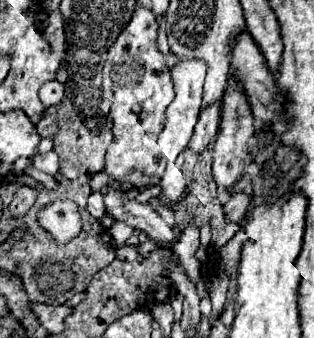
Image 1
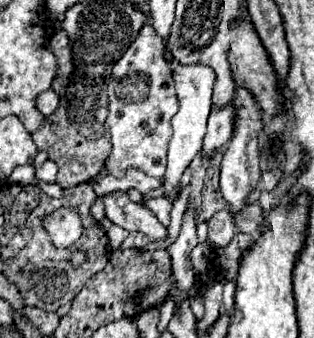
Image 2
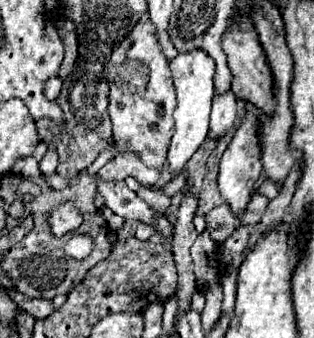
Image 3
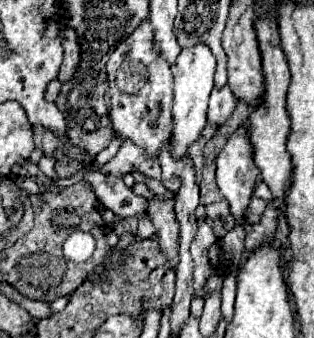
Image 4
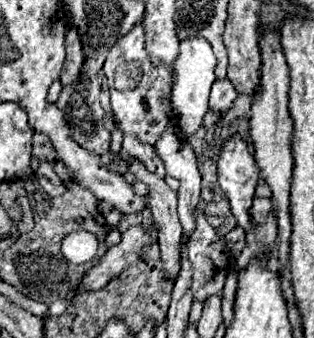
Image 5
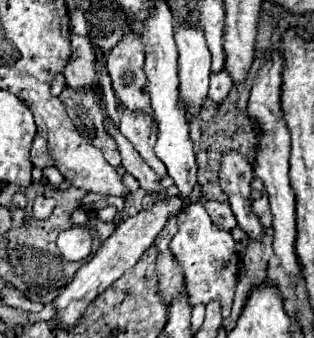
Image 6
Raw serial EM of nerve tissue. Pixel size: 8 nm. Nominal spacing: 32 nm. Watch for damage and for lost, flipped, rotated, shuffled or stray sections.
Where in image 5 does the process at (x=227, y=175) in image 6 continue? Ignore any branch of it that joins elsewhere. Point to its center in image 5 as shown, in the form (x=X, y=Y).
(x=238, y=171)

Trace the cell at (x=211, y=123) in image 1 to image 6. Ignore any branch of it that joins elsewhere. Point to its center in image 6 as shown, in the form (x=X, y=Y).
(x=221, y=85)

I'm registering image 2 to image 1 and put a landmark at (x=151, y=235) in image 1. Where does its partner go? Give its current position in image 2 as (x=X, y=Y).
(x=146, y=239)

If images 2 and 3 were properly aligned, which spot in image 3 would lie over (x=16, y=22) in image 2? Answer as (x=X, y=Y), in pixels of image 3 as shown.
(x=22, y=8)

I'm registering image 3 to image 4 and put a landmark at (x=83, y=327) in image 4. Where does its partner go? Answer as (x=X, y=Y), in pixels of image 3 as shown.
(x=80, y=326)

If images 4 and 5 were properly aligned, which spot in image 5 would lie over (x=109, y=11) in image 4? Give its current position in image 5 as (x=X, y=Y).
(x=105, y=10)

